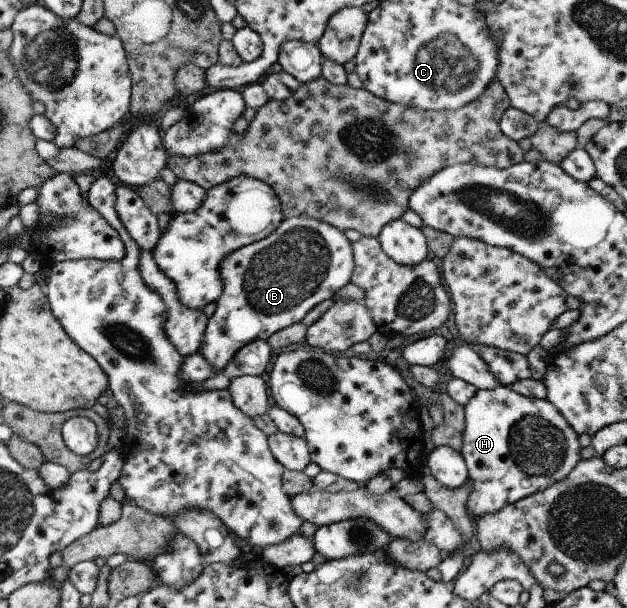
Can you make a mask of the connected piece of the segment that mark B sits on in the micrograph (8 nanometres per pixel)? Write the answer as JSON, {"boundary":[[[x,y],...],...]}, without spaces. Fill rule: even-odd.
{"boundary":[[[296,216],[291,218],[284,218],[280,225],[271,233],[268,237],[261,239],[260,241],[248,244],[247,246],[238,248],[236,251],[229,253],[219,263],[220,279],[223,283],[223,292],[220,297],[215,301],[217,308],[212,317],[209,318],[205,334],[203,337],[202,345],[198,353],[205,359],[205,363],[213,368],[216,374],[222,373],[228,365],[228,362],[235,356],[235,353],[242,349],[245,345],[248,345],[254,340],[267,340],[271,335],[274,335],[277,331],[301,322],[306,314],[316,307],[319,303],[326,300],[332,300],[334,295],[338,293],[339,289],[342,289],[344,285],[351,282],[351,277],[354,271],[355,261],[353,256],[353,243],[346,238],[346,235],[341,229],[334,227],[326,222],[309,218],[306,216]]]}

